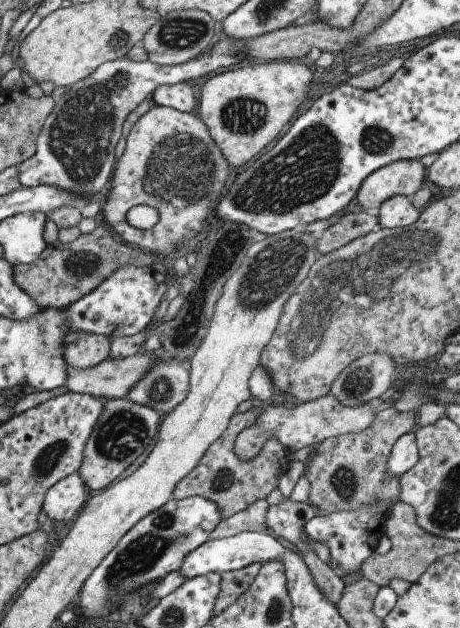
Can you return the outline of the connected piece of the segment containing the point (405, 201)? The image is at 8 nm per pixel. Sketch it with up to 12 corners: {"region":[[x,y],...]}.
{"region":[[410,198],[387,199],[376,214],[385,229],[409,227],[421,215]]}

